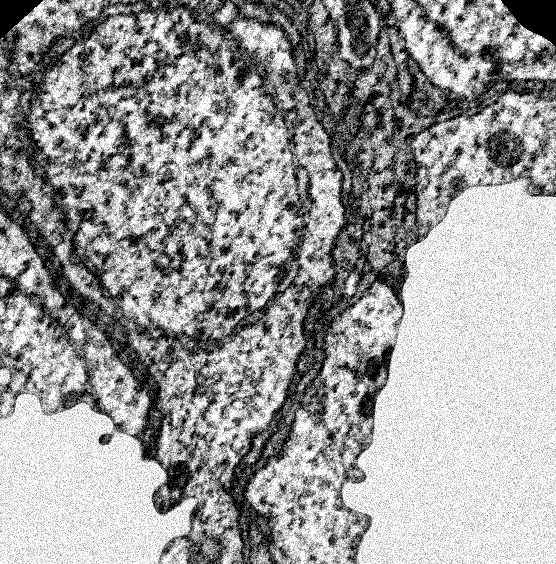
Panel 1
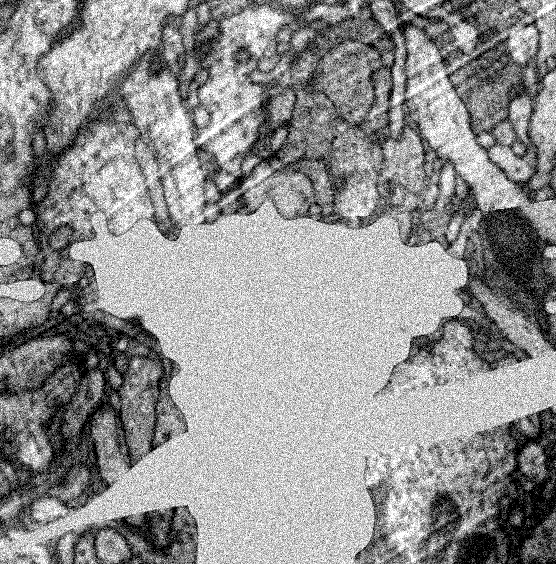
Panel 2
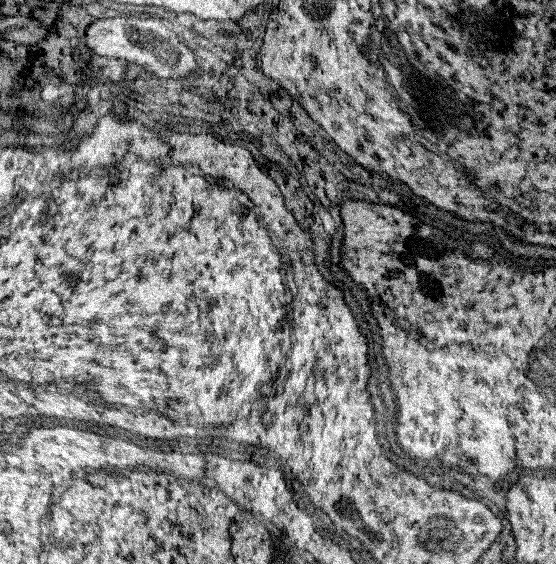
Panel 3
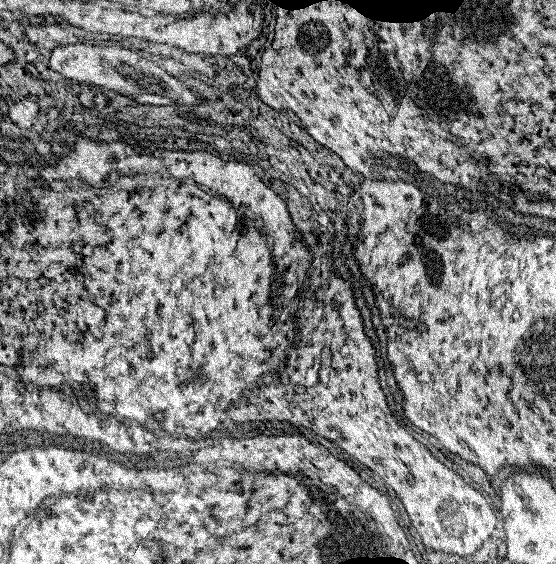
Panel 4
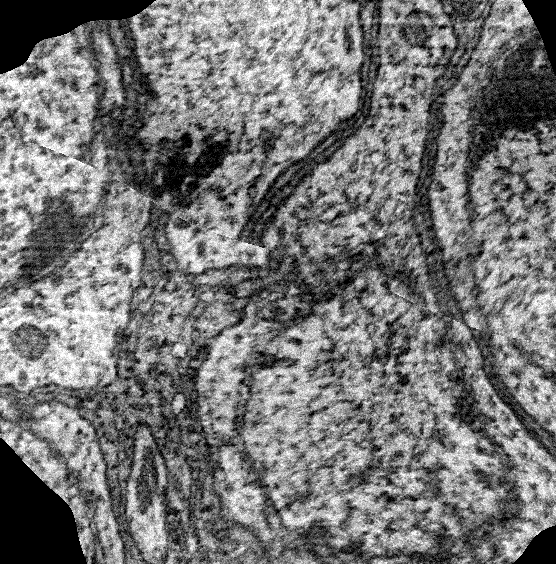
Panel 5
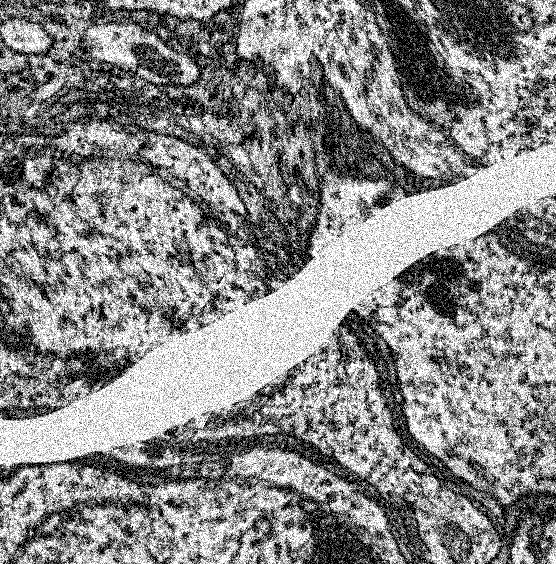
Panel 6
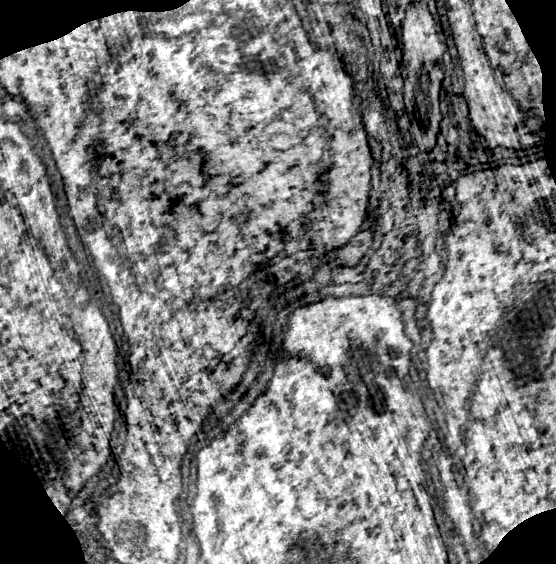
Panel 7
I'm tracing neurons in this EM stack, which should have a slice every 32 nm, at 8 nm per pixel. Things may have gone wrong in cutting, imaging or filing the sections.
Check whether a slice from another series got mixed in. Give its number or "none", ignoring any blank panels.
2

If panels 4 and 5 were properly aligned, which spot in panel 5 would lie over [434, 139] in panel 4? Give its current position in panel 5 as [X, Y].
[112, 219]

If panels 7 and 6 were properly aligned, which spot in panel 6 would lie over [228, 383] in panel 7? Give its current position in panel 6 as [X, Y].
[363, 368]

